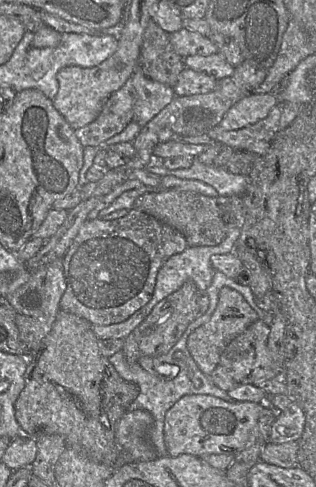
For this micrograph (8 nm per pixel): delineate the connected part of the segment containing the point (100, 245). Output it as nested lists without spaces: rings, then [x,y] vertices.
[[[134,208],[126,216],[115,220],[88,219],[62,260],[66,290],[60,301],[60,310],[80,316],[92,325],[124,322],[150,301],[162,265],[187,247],[185,237],[178,230]]]

